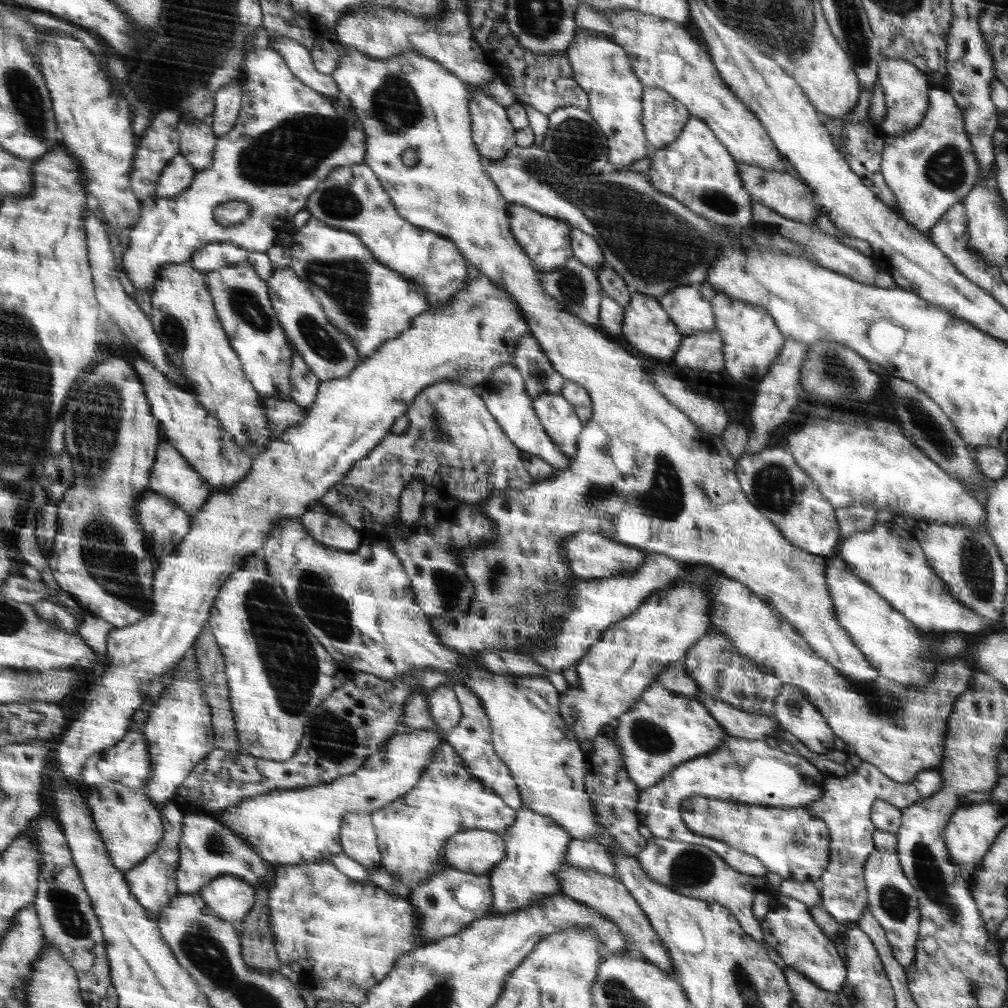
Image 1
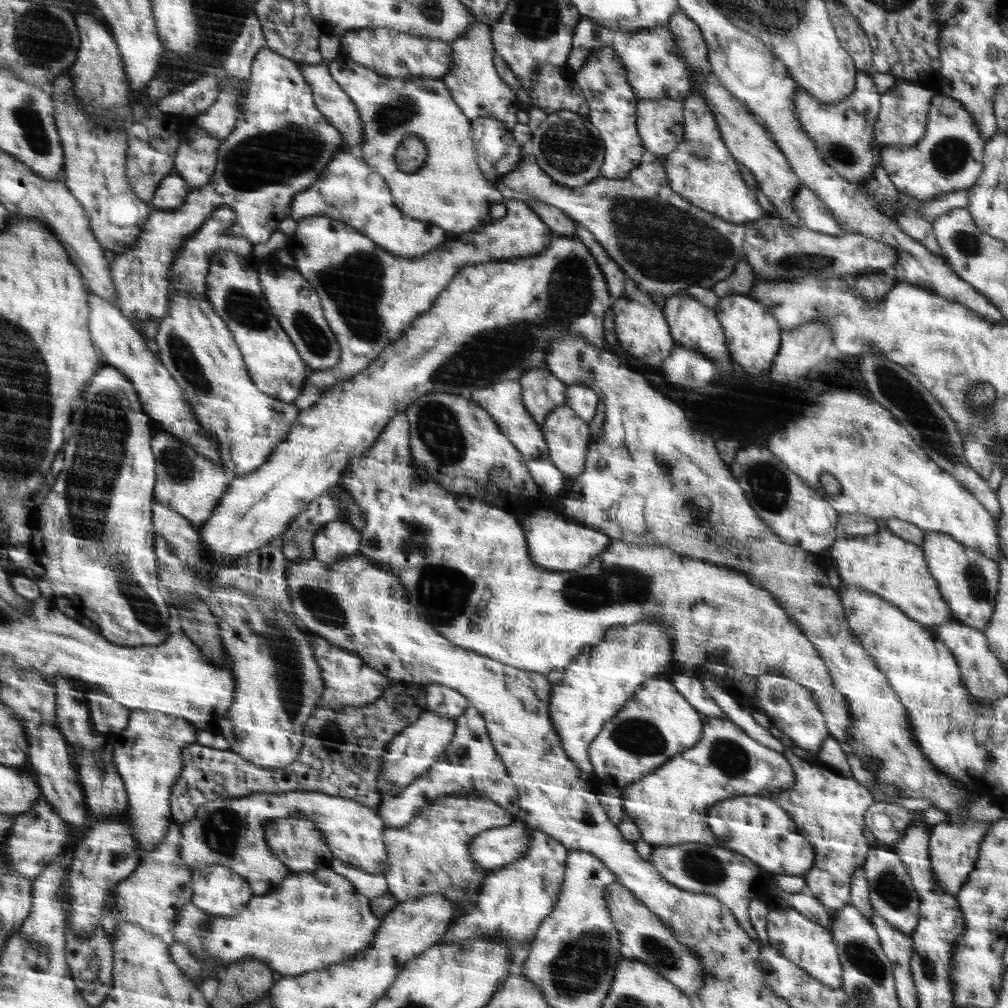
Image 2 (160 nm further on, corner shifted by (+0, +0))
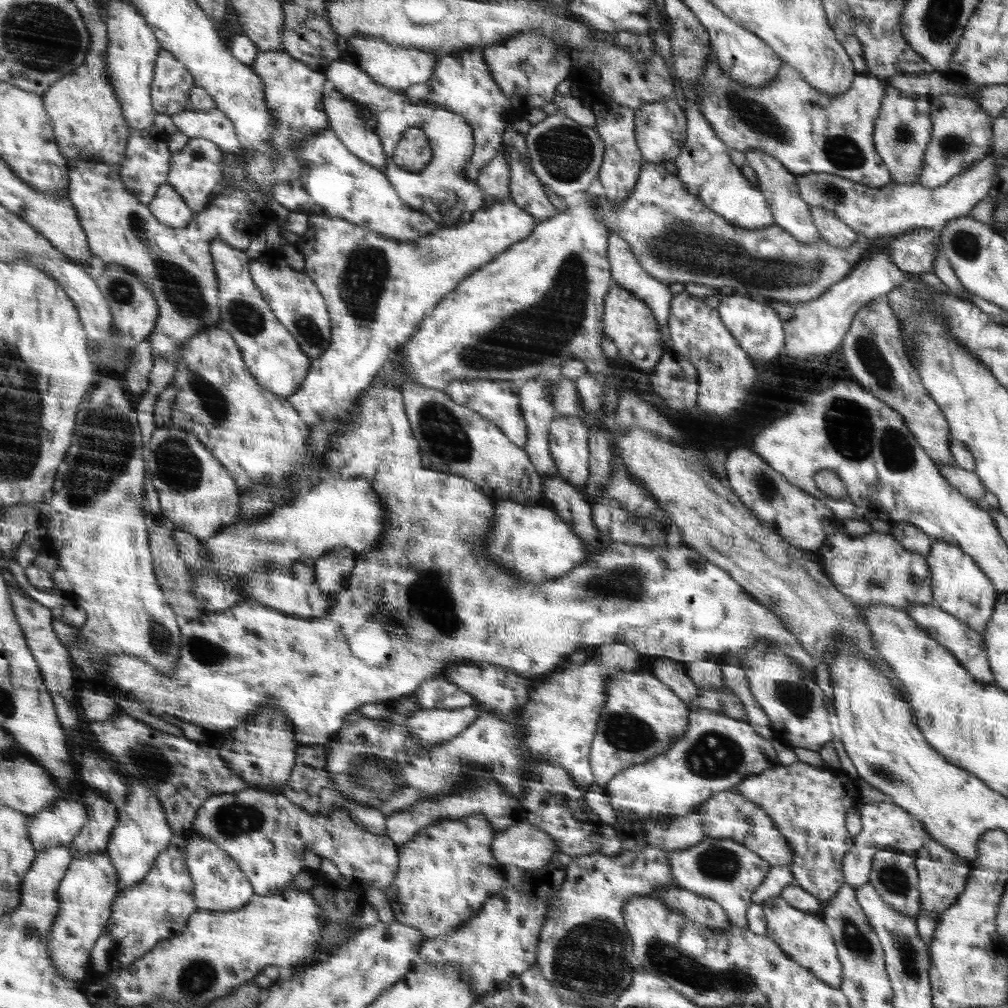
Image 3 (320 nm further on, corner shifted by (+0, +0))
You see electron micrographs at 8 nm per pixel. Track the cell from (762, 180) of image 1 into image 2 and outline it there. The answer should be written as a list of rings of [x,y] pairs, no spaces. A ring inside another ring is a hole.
[[[808,187],[799,189],[795,198],[792,199],[792,206],[801,218],[801,226],[835,237],[841,234],[841,228],[835,216]]]

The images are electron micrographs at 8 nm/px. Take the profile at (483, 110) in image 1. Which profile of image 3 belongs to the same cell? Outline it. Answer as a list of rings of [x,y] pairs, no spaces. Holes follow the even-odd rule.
[[[500,146],[498,154],[479,172],[475,179],[486,195],[498,202],[510,196],[511,169],[510,162],[507,161],[507,149]]]

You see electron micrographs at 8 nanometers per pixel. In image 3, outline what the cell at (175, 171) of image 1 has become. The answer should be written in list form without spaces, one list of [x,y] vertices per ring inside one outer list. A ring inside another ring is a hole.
[[[168,183],[158,187],[156,196],[148,204],[152,215],[171,228],[184,228],[194,220],[194,212],[174,186]]]

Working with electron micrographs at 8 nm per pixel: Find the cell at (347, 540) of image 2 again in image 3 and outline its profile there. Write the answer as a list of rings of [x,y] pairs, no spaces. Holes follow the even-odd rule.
[[[350,548],[328,551],[315,562],[315,586],[322,592],[344,593],[356,568],[356,554]]]

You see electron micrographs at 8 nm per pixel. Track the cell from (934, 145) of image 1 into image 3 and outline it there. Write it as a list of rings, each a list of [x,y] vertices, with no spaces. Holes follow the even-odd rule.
[[[941,95],[930,98],[931,121],[934,133],[927,146],[922,172],[917,176],[920,184],[928,188],[944,186],[988,156],[994,141],[994,118],[983,106],[968,97]]]

